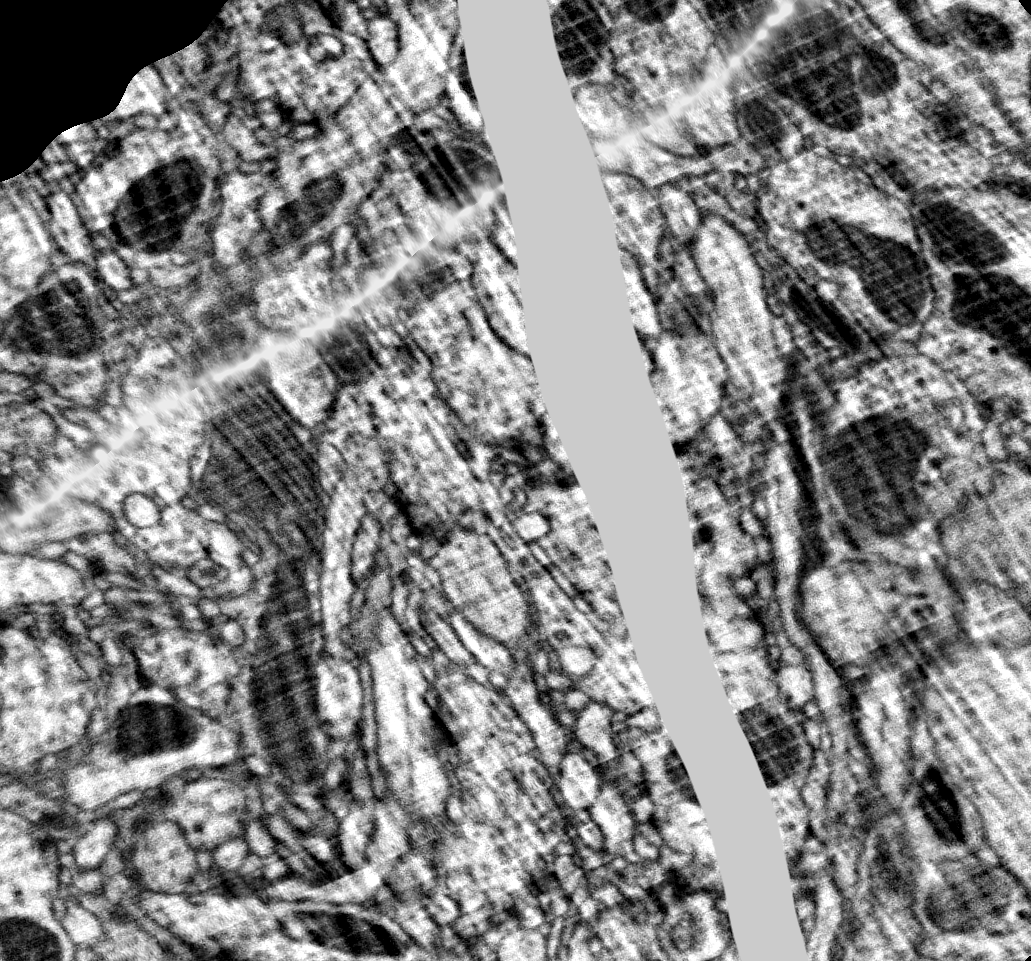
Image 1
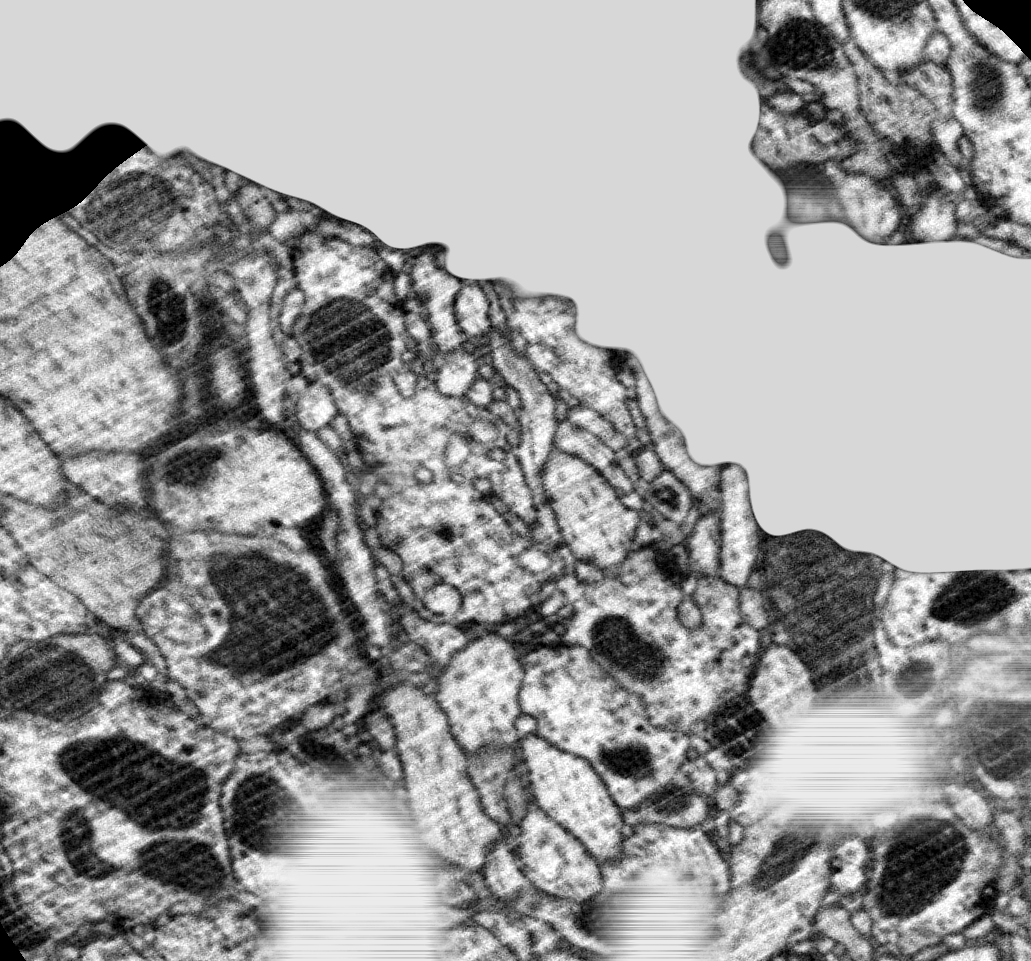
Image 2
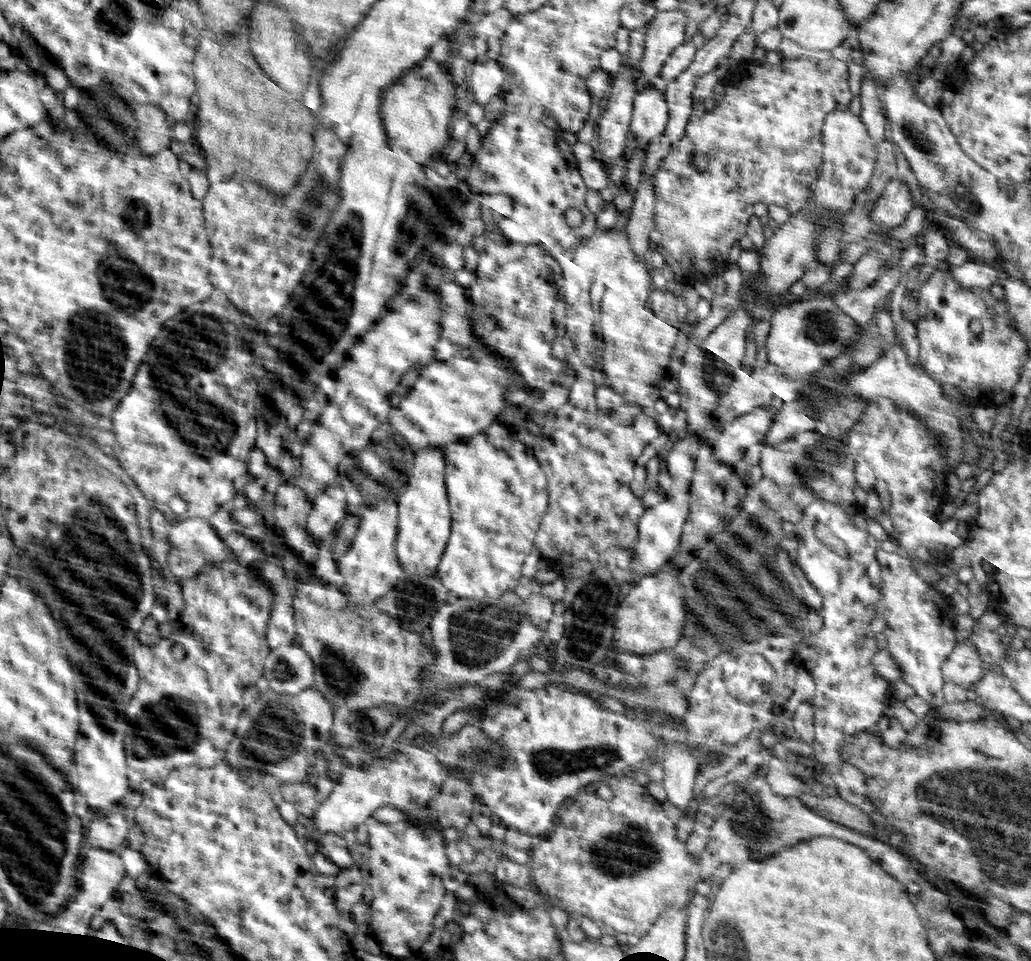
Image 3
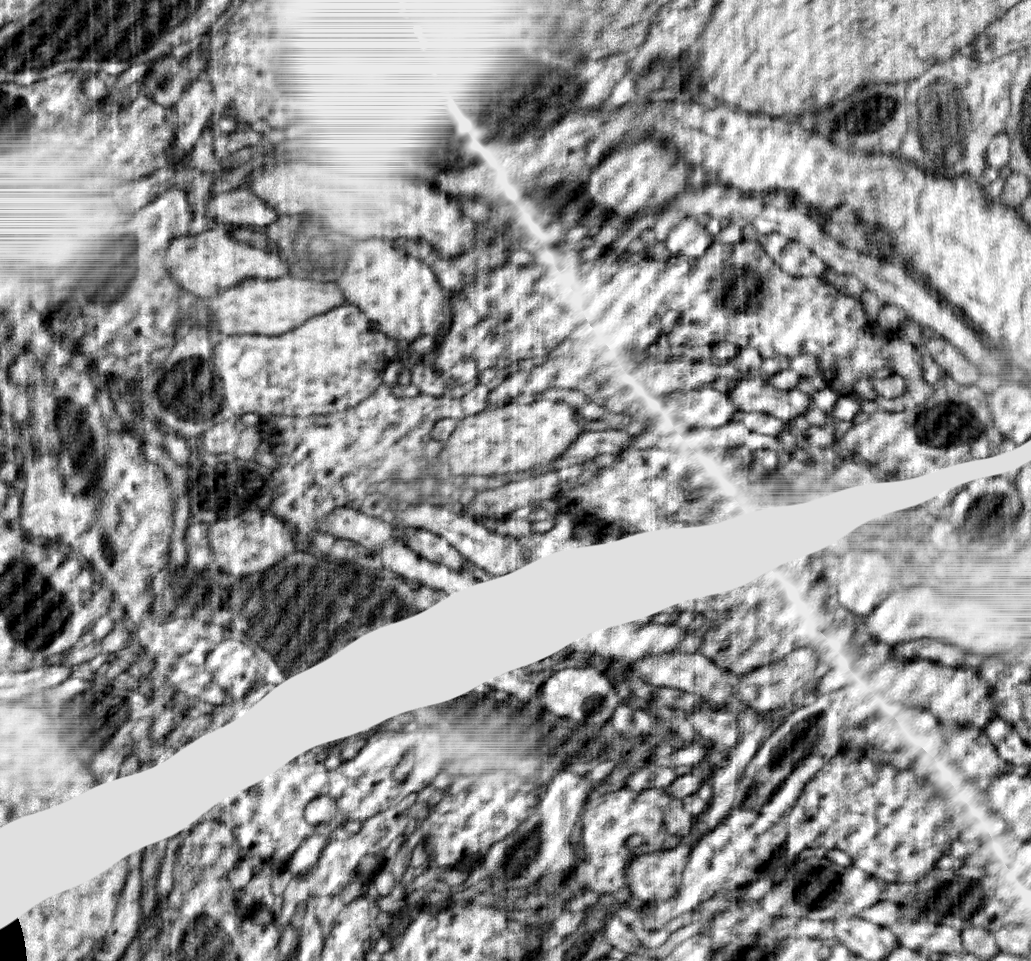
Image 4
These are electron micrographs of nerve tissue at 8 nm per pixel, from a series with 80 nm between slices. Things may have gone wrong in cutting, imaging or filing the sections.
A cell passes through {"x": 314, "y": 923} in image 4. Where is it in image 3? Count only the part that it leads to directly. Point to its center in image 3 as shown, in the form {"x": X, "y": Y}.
{"x": 994, "y": 690}

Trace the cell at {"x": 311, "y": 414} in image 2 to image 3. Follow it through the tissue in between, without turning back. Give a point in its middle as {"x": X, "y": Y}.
{"x": 487, "y": 81}

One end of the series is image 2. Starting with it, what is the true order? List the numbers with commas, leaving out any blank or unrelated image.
2, 1, 4, 3

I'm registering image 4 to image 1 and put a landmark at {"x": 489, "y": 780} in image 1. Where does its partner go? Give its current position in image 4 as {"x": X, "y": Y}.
{"x": 677, "y": 510}

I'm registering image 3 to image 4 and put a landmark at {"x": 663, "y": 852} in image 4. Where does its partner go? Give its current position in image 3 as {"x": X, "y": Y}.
{"x": 997, "y": 306}

